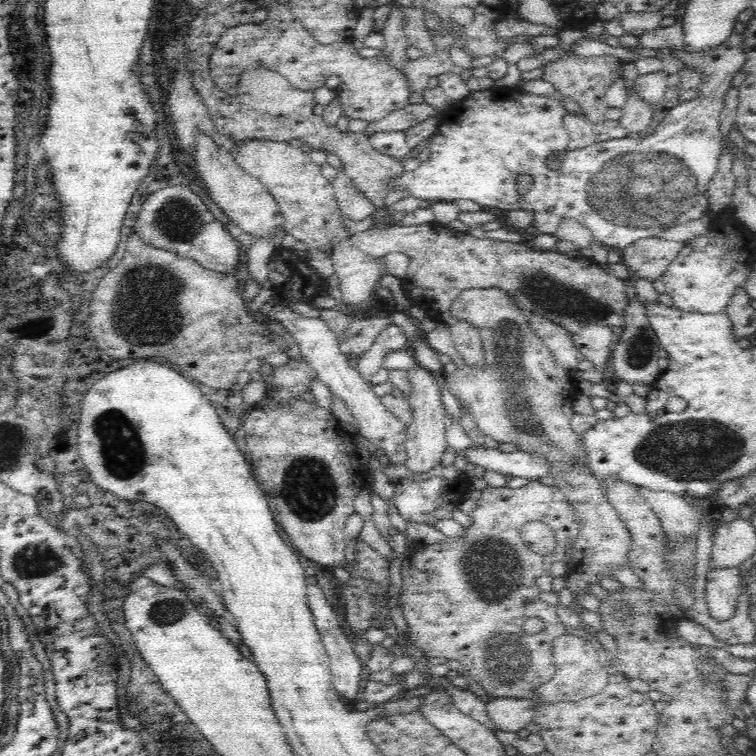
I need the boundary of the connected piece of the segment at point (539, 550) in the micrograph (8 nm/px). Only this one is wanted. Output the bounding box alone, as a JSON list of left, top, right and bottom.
[519,519,558,556]

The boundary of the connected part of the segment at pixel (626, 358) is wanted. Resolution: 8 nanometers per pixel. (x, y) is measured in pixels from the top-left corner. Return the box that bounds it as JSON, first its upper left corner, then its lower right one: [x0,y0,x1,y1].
[612,300,662,386]

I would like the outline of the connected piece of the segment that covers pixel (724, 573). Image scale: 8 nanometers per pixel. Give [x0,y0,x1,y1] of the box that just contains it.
[705,569,742,622]

